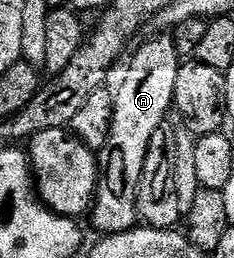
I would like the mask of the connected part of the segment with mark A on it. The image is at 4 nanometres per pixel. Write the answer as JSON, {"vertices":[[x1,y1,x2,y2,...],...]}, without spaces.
{"vertices":[[173,37,154,38,146,42,134,54,130,62,130,71,122,78,118,90,113,91,114,115,112,116,112,132,108,136,108,144,97,155,98,159,98,190,94,194,92,215,94,226,99,230,99,235,123,234,125,230,133,230,140,222,140,194,138,189,143,189,144,175,147,173,146,157,150,154,150,145,162,126,162,121,172,114,174,93,176,92,176,76,180,65,180,55]]}

